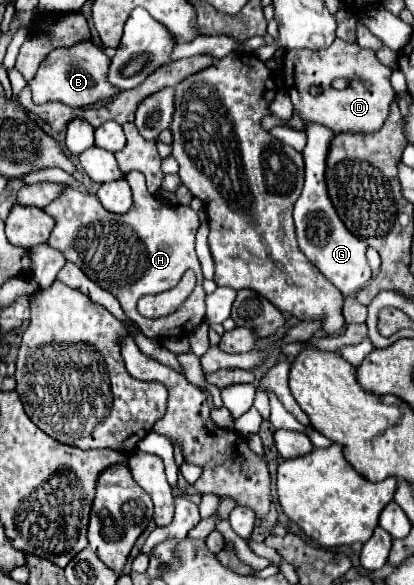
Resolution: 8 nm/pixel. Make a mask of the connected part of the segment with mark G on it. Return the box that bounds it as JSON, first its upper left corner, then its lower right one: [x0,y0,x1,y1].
[294,123,370,323]

